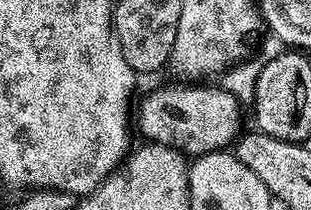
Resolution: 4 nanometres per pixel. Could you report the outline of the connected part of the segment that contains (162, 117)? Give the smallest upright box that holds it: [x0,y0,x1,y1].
[137,81,243,157]

